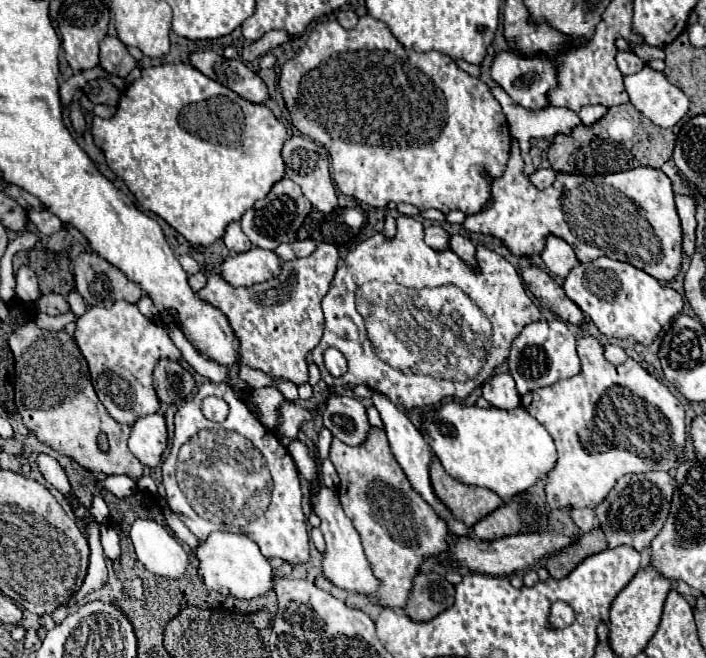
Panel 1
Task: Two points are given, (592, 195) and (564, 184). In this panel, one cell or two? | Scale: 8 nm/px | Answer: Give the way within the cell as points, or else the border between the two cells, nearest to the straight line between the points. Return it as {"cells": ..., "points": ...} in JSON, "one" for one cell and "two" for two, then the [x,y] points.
{"cells":"one","points":[[583,179]]}

